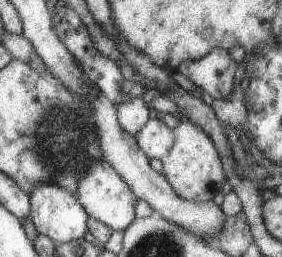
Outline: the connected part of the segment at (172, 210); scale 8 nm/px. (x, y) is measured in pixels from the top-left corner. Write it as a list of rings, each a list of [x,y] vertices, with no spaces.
[[[101,94],[101,97],[91,97],[91,107],[93,107],[93,119],[95,119],[95,133],[97,133],[97,143],[101,149],[103,160],[109,163],[117,174],[127,183],[133,191],[137,200],[144,200],[159,218],[168,220],[170,223],[179,224],[199,238],[213,237],[217,235],[225,225],[223,221],[227,215],[221,212],[220,206],[215,203],[200,203],[181,199],[175,189],[167,183],[167,179],[160,172],[153,171],[149,165],[149,159],[141,152],[133,136],[125,133],[118,125],[116,119],[116,107],[111,101]]]

